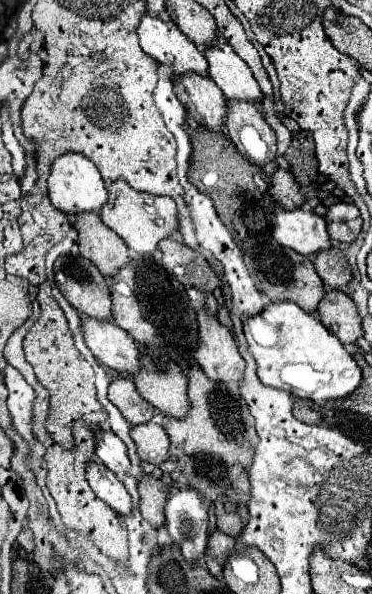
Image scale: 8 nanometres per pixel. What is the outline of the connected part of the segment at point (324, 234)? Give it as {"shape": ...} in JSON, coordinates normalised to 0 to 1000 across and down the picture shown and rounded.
{"shape":[[[747,354],[737,364],[731,397],[769,418],[839,434],[855,424],[892,418],[876,370],[855,360],[801,354]]]}

